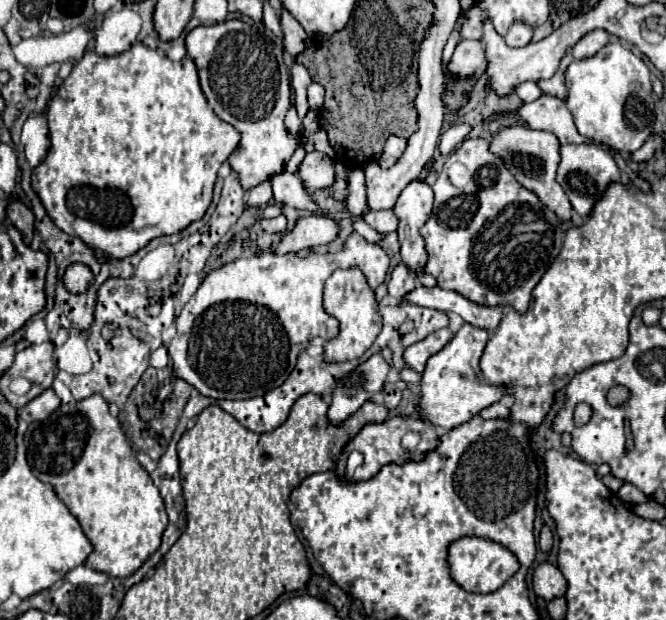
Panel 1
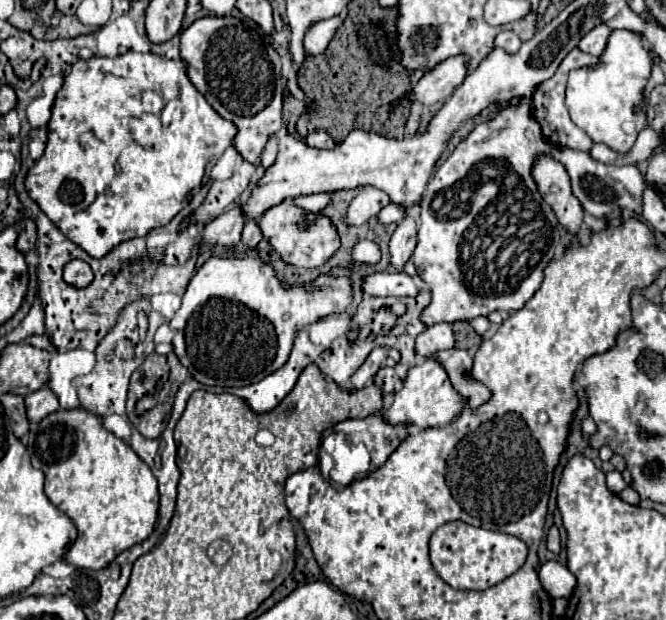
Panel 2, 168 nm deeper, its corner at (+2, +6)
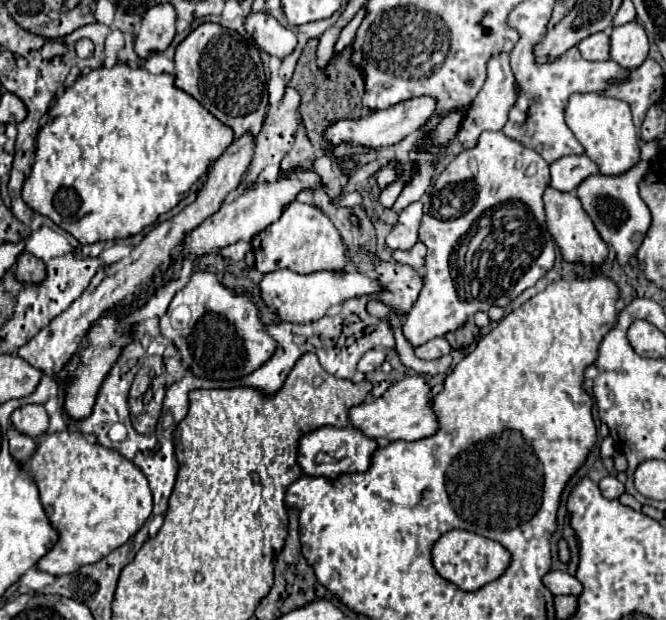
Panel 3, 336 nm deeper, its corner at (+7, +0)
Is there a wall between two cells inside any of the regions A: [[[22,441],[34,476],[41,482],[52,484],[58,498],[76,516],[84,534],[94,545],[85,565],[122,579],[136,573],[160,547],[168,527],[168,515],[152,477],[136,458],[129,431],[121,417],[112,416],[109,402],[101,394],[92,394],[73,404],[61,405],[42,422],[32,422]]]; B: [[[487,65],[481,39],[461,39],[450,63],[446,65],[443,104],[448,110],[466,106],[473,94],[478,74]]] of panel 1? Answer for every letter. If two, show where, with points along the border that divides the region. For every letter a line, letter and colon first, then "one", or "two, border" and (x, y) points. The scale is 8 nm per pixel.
A: one
B: two, border (446, 73), (460, 76), (477, 76)

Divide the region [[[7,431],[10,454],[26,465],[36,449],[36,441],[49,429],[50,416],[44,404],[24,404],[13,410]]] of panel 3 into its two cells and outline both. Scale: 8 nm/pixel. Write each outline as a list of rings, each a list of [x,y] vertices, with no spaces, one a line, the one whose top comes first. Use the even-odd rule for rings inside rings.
[[[24,404],[13,410],[10,423],[19,432],[37,440],[45,431],[48,431],[50,416],[45,410],[44,404]]]
[[[12,424],[7,431],[7,437],[11,456],[23,465],[26,465],[29,457],[35,452],[37,440],[19,432]]]

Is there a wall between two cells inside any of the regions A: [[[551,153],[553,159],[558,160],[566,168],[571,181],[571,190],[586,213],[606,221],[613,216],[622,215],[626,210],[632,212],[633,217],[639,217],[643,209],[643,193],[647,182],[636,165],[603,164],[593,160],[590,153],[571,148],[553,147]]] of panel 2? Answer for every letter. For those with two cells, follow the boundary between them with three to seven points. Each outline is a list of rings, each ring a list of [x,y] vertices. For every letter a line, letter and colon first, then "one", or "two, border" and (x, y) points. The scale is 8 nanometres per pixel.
A: one

